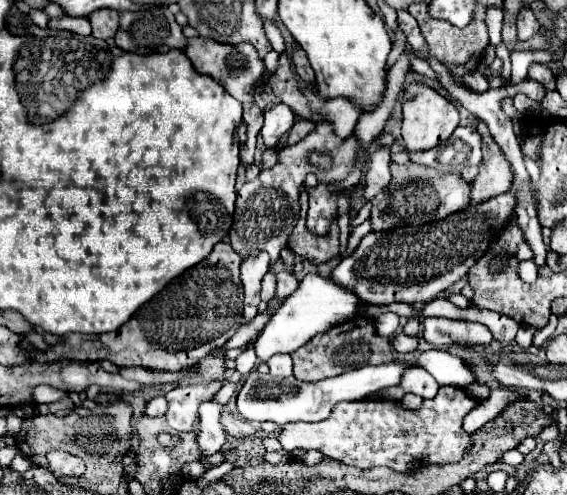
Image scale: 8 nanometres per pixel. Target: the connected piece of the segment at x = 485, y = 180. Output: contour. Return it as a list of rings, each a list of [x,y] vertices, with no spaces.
[[[476,121],[478,133],[482,137],[482,151],[484,159],[480,165],[480,173],[476,175],[472,183],[472,201],[482,203],[490,197],[496,197],[500,193],[506,193],[512,185],[512,171],[504,155],[500,153],[498,145],[494,143],[488,127],[484,121]]]

